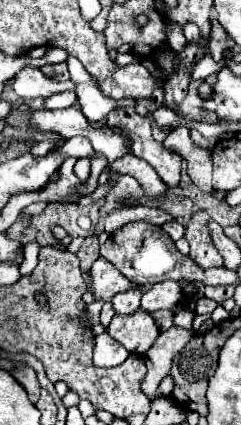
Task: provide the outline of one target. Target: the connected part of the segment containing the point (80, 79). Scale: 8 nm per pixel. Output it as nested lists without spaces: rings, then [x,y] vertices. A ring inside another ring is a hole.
[[[69,54],[67,66],[69,66],[69,72],[71,72],[71,80],[75,84],[75,94],[77,94],[81,112],[85,114],[85,118],[91,124],[99,122],[99,120],[105,120],[107,114],[115,108],[125,108],[125,106],[135,106],[137,104],[137,100],[134,99],[114,100],[101,96],[101,90],[95,86],[93,78],[83,68],[83,64],[79,62],[77,56]]]

